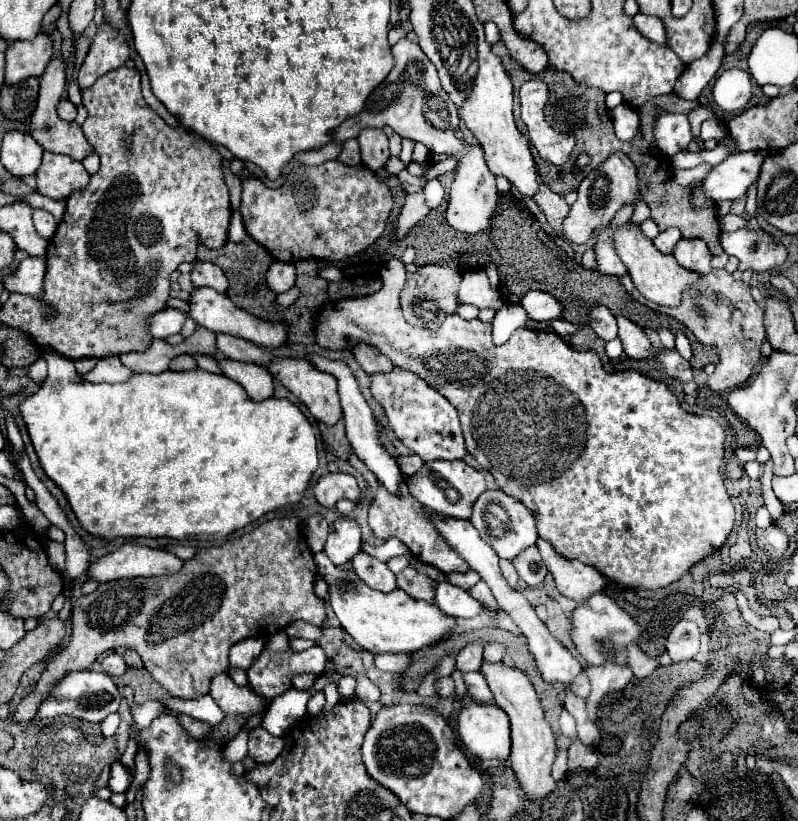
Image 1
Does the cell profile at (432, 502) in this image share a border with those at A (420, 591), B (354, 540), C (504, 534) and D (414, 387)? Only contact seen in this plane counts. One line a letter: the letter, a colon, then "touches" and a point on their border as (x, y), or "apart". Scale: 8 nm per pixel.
A: apart
B: apart
C: touches (474, 503)
D: touches (444, 459)

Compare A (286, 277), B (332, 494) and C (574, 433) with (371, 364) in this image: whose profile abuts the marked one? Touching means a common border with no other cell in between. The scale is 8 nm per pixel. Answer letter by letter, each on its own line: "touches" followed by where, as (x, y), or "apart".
A: apart
B: apart
C: touches (376, 348)

